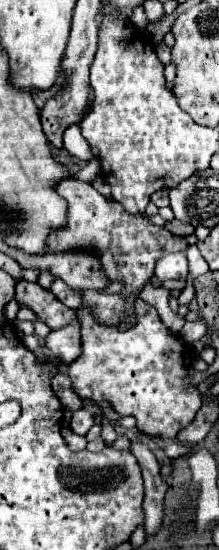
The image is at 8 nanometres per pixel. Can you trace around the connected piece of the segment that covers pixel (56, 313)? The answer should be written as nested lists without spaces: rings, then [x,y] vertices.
[[[18,280],[16,284],[16,302],[30,308],[42,322],[50,326],[50,330],[66,326],[76,316],[76,312],[64,306],[50,290],[26,280]]]

